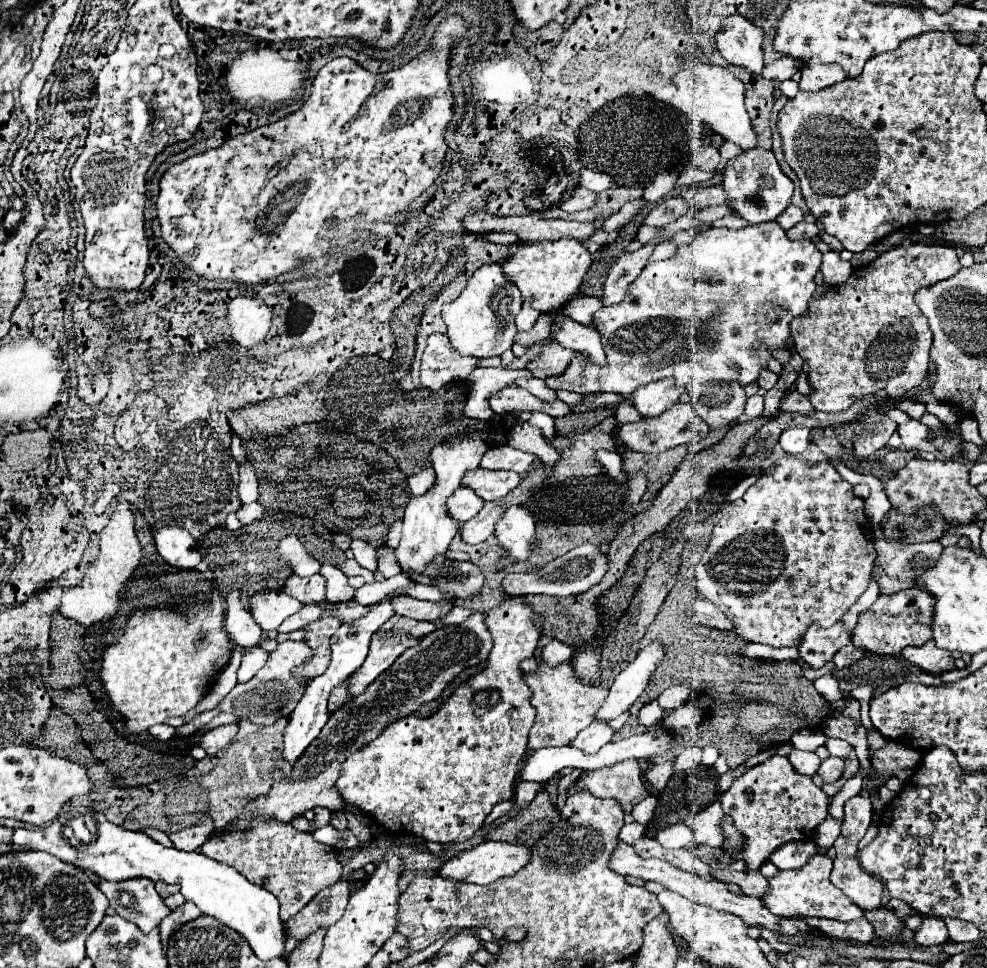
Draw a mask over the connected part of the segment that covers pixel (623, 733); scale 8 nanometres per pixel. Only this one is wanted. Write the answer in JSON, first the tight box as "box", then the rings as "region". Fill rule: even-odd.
{"box":[614,701,644,739],"region":[[[638,701],[632,705],[630,719],[624,723],[624,727],[616,733],[614,739],[624,739],[624,737],[630,737],[630,735],[636,735],[636,733],[644,733],[644,725],[638,723],[638,711],[640,711],[640,707],[642,705],[638,705]]]}

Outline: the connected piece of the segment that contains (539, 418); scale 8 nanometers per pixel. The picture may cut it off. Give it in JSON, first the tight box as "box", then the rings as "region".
{"box":[528,411,556,437],"region":[[[532,411],[532,417],[530,417],[528,423],[534,425],[534,427],[538,427],[538,429],[542,429],[542,433],[546,437],[554,437],[556,435],[554,433],[554,419],[550,415],[542,413],[542,411]]]}

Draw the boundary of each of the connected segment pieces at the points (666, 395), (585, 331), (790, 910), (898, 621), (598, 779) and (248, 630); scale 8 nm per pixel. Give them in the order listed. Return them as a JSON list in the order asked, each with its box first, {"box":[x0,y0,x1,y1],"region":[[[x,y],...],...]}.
[{"box":[630,379,684,417],"region":[[[660,379],[640,387],[630,397],[630,401],[642,417],[658,417],[660,413],[670,409],[682,393],[684,393],[684,387],[674,385],[672,379]]]},{"box":[552,311,606,365],"region":[[[564,311],[552,315],[554,317],[552,335],[556,337],[556,341],[566,349],[572,349],[576,353],[586,353],[594,365],[606,365],[606,355],[600,343],[600,333],[594,327],[586,327],[586,325],[572,321],[570,317],[560,323],[562,315]]]},{"box":[762,855,864,921],"region":[[[828,855],[812,857],[802,869],[780,871],[776,877],[768,879],[770,889],[766,891],[762,903],[774,915],[782,917],[826,917],[838,921],[854,921],[864,917],[864,911],[830,883],[830,871],[832,871],[832,859]]]},{"box":[852,589,934,655],"region":[[[904,589],[894,595],[880,595],[874,605],[864,611],[854,627],[852,643],[860,649],[878,655],[898,655],[904,647],[918,647],[932,639],[930,625],[934,623],[934,597],[922,589]]]},{"box":[578,761,648,823],"region":[[[624,761],[614,767],[598,769],[598,771],[586,771],[578,779],[578,787],[588,789],[592,795],[600,799],[616,799],[620,801],[624,813],[626,813],[626,823],[632,823],[632,807],[648,797],[648,789],[642,777],[640,763],[634,761]]]},{"box":[226,591,264,651],"region":[[[238,591],[230,593],[228,599],[228,613],[226,613],[226,633],[228,639],[242,647],[244,651],[256,647],[262,641],[264,631],[258,627],[258,623],[254,621],[252,613],[246,611],[245,607],[240,605],[238,601]]]}]

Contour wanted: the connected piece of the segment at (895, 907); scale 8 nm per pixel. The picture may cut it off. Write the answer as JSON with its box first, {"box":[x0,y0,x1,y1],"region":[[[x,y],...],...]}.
{"box":[886,899,922,919],"region":[[[890,899],[888,905],[886,905],[888,911],[892,911],[898,919],[908,919],[908,917],[922,917],[922,913],[914,913],[914,909],[910,909],[904,901],[898,901],[898,899]]]}

